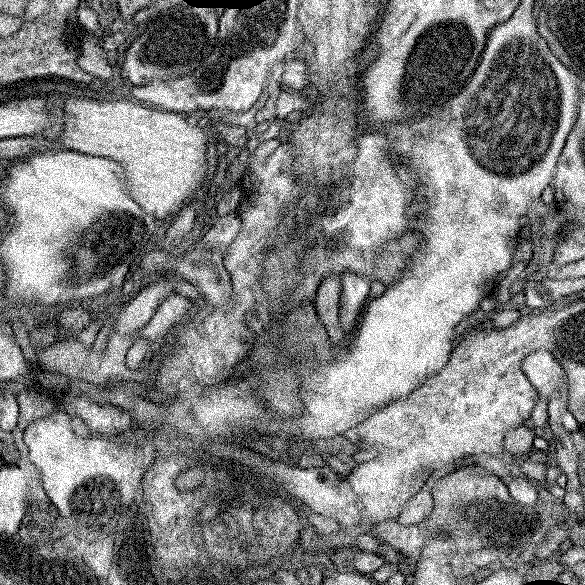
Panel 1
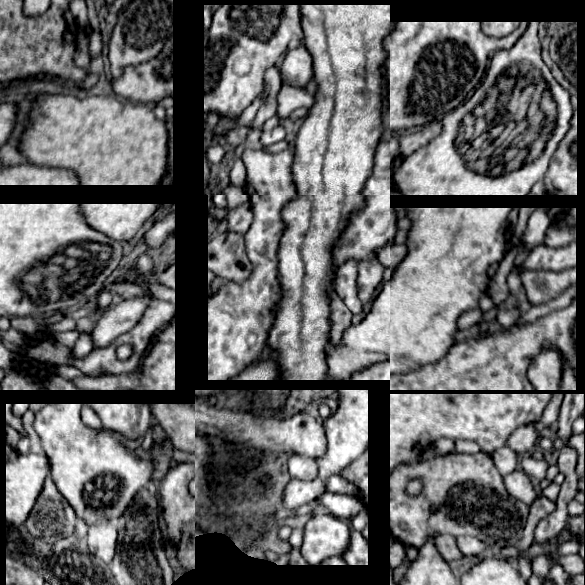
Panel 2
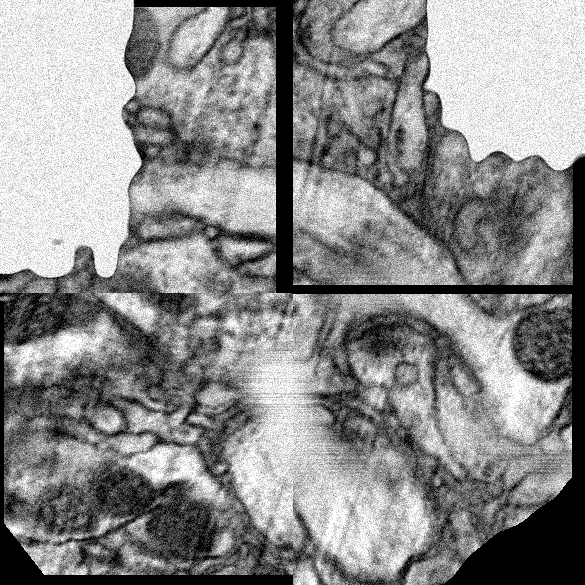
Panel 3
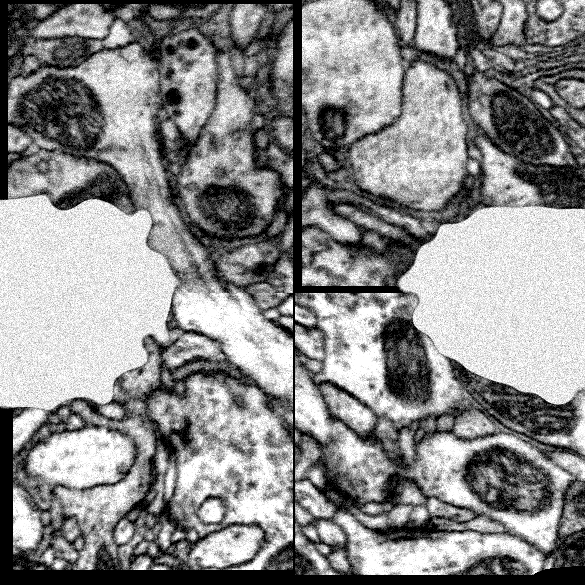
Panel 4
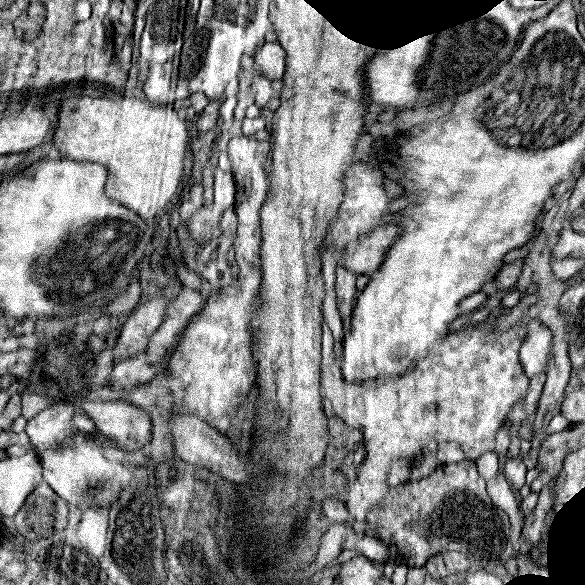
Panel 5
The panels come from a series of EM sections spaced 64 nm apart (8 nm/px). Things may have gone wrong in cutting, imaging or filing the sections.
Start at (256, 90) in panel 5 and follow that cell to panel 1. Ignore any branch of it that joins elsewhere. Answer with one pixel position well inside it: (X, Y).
(287, 103)

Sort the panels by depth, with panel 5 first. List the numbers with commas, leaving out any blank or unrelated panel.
5, 2, 1, 3, 4

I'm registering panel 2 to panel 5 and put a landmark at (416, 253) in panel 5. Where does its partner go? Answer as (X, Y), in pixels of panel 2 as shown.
(416, 271)

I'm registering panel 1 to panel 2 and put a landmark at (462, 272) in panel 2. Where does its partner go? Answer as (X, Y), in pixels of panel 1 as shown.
(469, 276)

